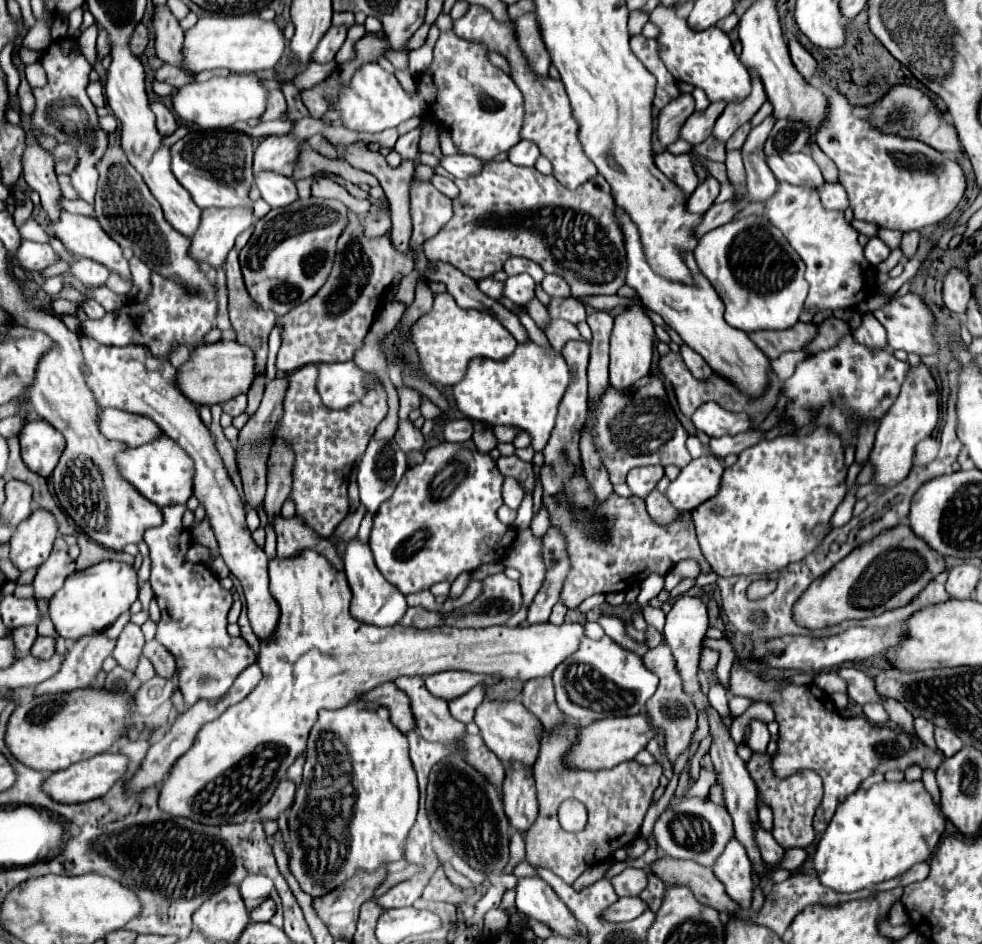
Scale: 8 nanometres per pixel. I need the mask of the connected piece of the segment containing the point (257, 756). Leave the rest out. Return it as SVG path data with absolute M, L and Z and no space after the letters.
M313 550L303 552L301 556L291 558L291 560L281 560L281 558L271 560L269 562L269 580L271 580L271 596L277 600L277 604L281 608L281 616L279 616L279 622L277 622L273 634L269 636L269 640L261 640L261 650L259 650L259 656L257 656L257 664L259 664L259 668L263 672L263 680L257 684L257 688L243 702L227 708L217 720L205 724L205 728L201 728L201 732L197 734L197 738L195 738L193 746L189 748L189 752L185 752L177 760L177 764L171 770L171 774L161 784L159 808L163 812L167 812L167 814L191 818L191 820L201 822L201 824L229 824L229 822L255 820L257 812L261 810L261 806L265 806L267 800L273 796L279 780L285 778L289 766L297 760L297 756L303 754L307 736L309 736L313 724L317 722L319 710L323 710L323 708L343 708L345 704L357 700L361 692L367 692L367 690L371 690L371 688L375 688L375 686L379 686L383 682L391 682L397 676L429 676L429 674L435 674L435 672L443 672L443 670L465 670L465 672L473 672L473 674L499 674L501 678L521 678L523 682L527 682L531 678L539 678L539 676L549 676L557 668L557 664L561 664L563 660L567 660L569 656L573 656L573 652L577 652L579 642L585 636L585 626L577 624L577 622L573 622L573 624L571 622L563 622L561 626L553 626L551 622L545 622L545 624L531 624L531 626L523 626L523 628L521 626L515 626L515 628L491 626L491 628L479 628L479 630L473 630L473 628L461 630L461 628L451 628L451 626L433 626L433 628L425 628L425 630L405 628L405 626L379 628L379 626L363 624L357 618L353 618L351 612L349 612L351 590L349 590L345 574L333 570L333 566L325 560L325 556L321 556L321 554L313 552Z

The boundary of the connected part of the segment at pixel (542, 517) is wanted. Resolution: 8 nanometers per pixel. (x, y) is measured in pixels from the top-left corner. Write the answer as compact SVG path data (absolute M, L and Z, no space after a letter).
M541 508L541 512L533 518L531 530L533 530L533 536L537 536L537 538L543 538L545 532L549 530L549 516L547 516L545 508Z

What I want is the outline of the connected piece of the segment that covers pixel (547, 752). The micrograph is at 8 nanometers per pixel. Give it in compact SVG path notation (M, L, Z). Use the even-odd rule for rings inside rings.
M567 718L565 722L553 726L553 730L545 730L539 734L539 758L533 766L533 778L535 778L535 788L537 788L537 800L539 800L539 816L537 822L531 826L531 830L525 834L525 844L527 844L527 862L533 866L543 866L549 868L551 872L555 872L559 878L563 878L567 884L573 884L587 868L611 858L615 854L615 850L633 844L639 838L639 828L643 824L645 812L653 802L653 792L659 786L659 778L663 774L659 764L653 766L641 766L639 762L631 760L631 762L623 762L611 770L579 770L579 768L571 768L567 764L567 754L573 750L573 746L577 744L577 736L581 726L571 722L573 718ZM567 798L575 798L579 802L583 802L589 810L589 822L585 826L585 830L581 832L565 832L559 822L557 822L557 808L563 800Z

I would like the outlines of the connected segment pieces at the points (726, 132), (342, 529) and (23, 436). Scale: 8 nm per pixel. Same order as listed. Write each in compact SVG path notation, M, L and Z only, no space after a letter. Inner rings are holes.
M751 72L753 76L753 90L751 90L751 96L747 96L747 100L739 102L739 104L729 104L725 106L723 114L717 118L715 126L713 126L713 132L711 136L719 142L725 142L741 124L749 122L753 118L753 114L761 108L761 104L767 100L765 96L765 90L763 90L763 84L761 80Z
M361 506L355 514L349 514L349 516L335 528L335 532L333 532L333 536L331 536L329 540L331 540L333 544L337 544L337 542L349 542L349 540L357 534L363 516L365 516L365 508Z
M45 420L27 422L19 434L21 442L21 458L27 468L43 478L49 478L55 470L63 448L65 438Z

